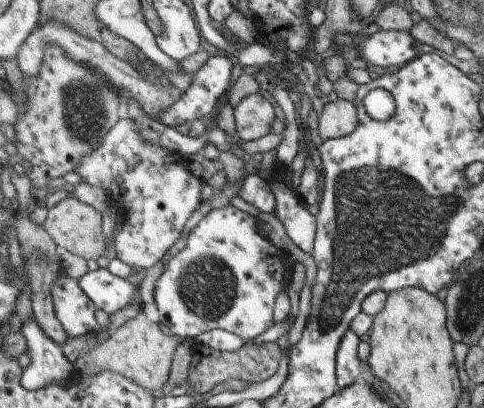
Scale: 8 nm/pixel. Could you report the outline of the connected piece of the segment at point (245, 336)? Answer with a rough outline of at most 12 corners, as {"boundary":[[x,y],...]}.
{"boundary":[[212,209],[154,283],[181,338],[264,334],[290,258]]}

